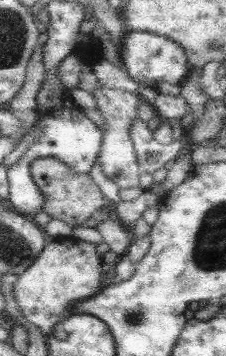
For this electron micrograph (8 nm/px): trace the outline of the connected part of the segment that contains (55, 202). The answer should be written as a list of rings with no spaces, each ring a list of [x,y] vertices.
[[[53,157],[40,158],[30,164],[30,173],[44,196],[43,210],[51,216],[77,227],[91,216],[97,214],[107,200],[102,195],[99,187],[92,181],[88,174],[77,174],[73,172],[61,160]]]

